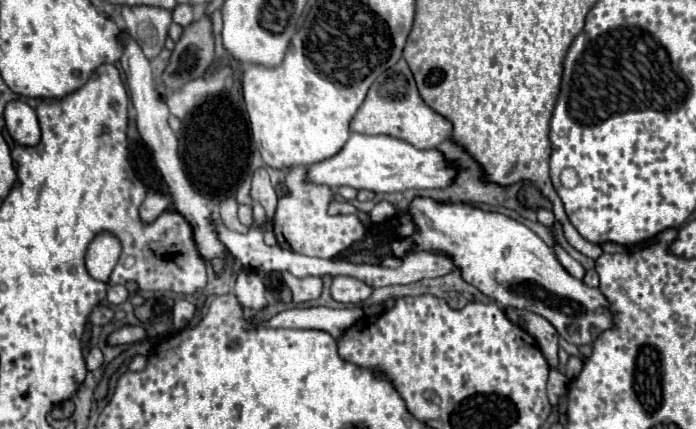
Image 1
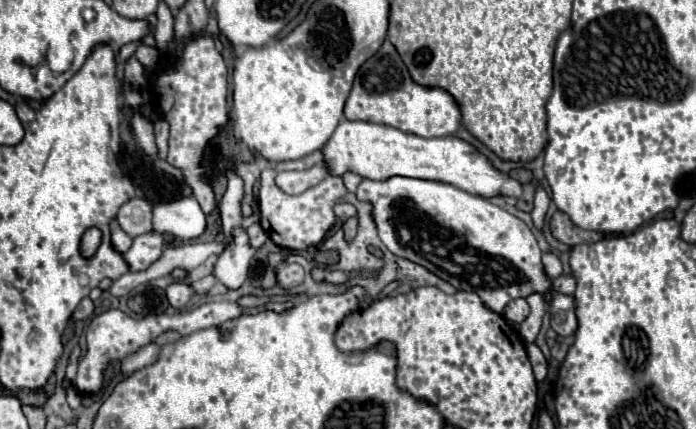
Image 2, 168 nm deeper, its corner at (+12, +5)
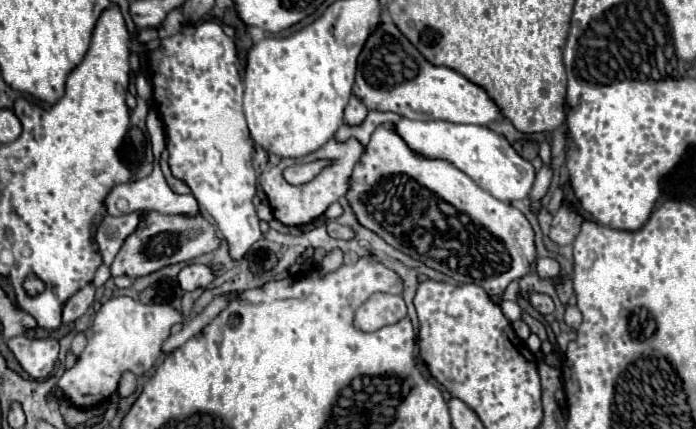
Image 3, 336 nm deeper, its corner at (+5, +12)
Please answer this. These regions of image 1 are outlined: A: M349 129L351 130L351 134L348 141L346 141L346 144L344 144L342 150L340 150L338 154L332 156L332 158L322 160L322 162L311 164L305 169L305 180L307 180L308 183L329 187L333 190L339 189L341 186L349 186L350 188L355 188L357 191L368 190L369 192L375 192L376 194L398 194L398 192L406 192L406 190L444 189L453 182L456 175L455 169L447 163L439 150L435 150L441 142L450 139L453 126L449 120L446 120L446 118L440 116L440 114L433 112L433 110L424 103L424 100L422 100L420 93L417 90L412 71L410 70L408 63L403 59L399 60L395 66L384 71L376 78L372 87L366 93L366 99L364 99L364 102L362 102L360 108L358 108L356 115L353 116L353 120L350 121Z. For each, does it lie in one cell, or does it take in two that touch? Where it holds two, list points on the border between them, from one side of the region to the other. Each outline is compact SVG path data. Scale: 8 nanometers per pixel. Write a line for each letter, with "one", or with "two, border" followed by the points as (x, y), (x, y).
A: two, border (351, 133), (392, 135), (397, 139), (407, 141), (419, 149), (434, 149)

